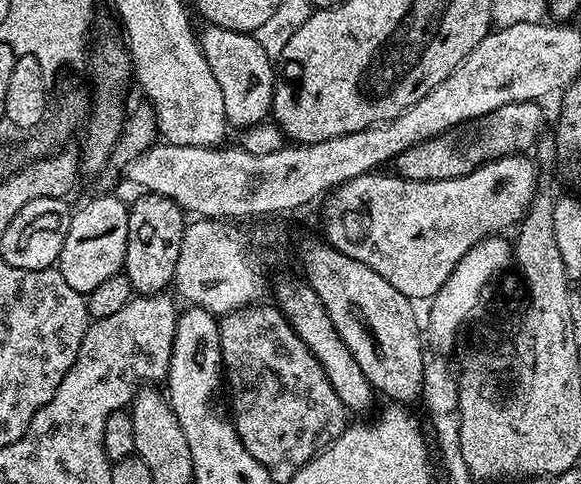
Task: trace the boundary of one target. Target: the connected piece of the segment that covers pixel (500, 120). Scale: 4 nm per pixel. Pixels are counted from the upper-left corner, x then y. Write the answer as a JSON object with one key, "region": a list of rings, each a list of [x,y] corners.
{"region":[[[537,100],[500,105],[500,108],[477,120],[475,130],[472,127],[450,128],[439,136],[409,147],[392,161],[393,170],[408,180],[451,180],[452,177],[474,172],[480,164],[492,159],[529,152],[526,150],[535,143],[544,125],[544,111],[541,107]]]}

